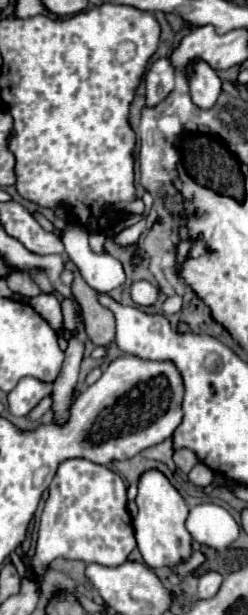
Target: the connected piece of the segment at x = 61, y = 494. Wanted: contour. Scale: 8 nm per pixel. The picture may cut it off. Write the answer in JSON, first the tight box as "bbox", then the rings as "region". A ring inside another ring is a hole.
{"bbox":[30,458,136,580],"region":[[[74,458],[74,460],[64,460],[58,466],[58,472],[48,488],[48,500],[44,504],[42,520],[40,520],[40,532],[38,532],[38,546],[36,546],[36,556],[30,558],[30,570],[38,576],[38,580],[44,578],[46,566],[56,560],[82,560],[82,562],[96,562],[102,566],[120,566],[126,562],[128,554],[136,548],[134,540],[134,530],[132,530],[132,518],[126,510],[126,486],[122,478],[112,472],[106,466],[94,464],[84,458]]]}

